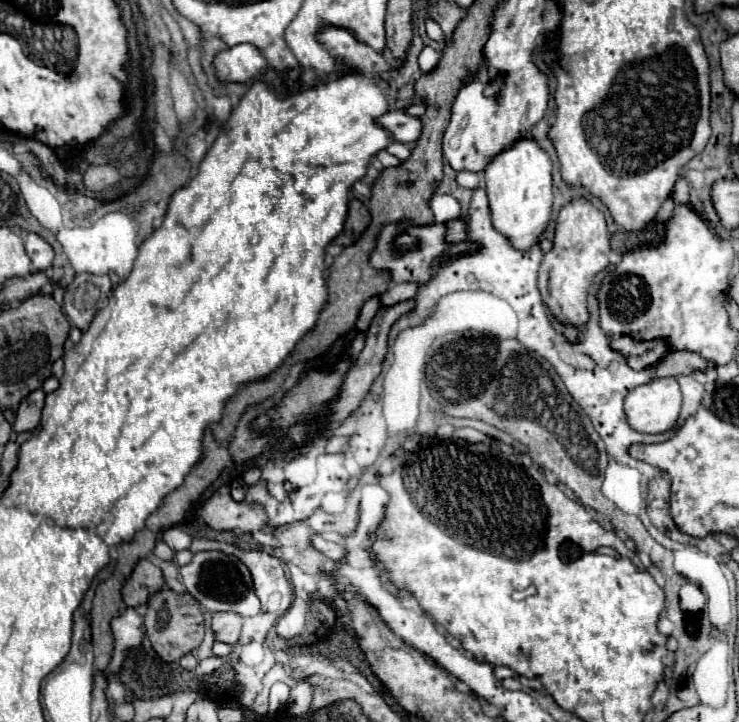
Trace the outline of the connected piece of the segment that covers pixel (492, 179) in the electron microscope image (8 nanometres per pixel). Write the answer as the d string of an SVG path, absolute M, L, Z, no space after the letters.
M521 137L517 143L497 153L489 167L485 167L485 189L493 225L499 233L509 237L515 249L529 249L539 241L551 217L551 159L533 137Z

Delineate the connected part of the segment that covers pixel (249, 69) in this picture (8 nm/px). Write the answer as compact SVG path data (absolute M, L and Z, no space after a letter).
M235 45L215 57L221 81L249 81L267 67L267 61L253 45Z

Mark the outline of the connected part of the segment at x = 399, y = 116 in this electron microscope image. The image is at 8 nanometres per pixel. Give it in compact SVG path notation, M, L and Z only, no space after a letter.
M389 111L377 119L377 125L391 131L393 139L399 143L415 143L421 137L421 119L411 117L405 111Z

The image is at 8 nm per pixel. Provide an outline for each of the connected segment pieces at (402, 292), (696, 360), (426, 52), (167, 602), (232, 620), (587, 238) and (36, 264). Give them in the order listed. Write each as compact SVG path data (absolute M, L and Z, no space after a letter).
M391 283L389 289L381 295L383 305L395 305L407 299L413 299L419 291L419 283Z
M669 351L669 355L665 355L665 359L661 359L661 363L657 363L657 367L651 367L657 377L677 377L677 375L689 375L697 369L705 369L713 363L701 359L697 353L689 353L689 351Z
M423 47L421 55L419 55L419 67L425 73L429 73L429 71L433 71L433 67L437 67L437 63L439 63L439 53L431 47Z
M163 589L155 595L151 595L149 603L147 603L147 613L145 613L145 631L147 637L153 645L153 651L167 663L179 661L183 655L193 653L201 641L203 641L203 613L201 607L197 605L197 601L185 593L185 595L177 595L175 591Z
M213 613L211 629L213 629L217 641L233 645L239 639L241 623L243 623L243 619L237 613Z
M575 197L561 207L555 225L553 249L545 253L539 267L539 291L549 307L549 311L569 325L581 325L587 321L587 289L593 283L593 277L609 265L609 231L607 221L601 209L597 209L589 199Z
M29 233L25 241L25 251L33 263L33 271L47 271L53 263L53 249L39 235Z

